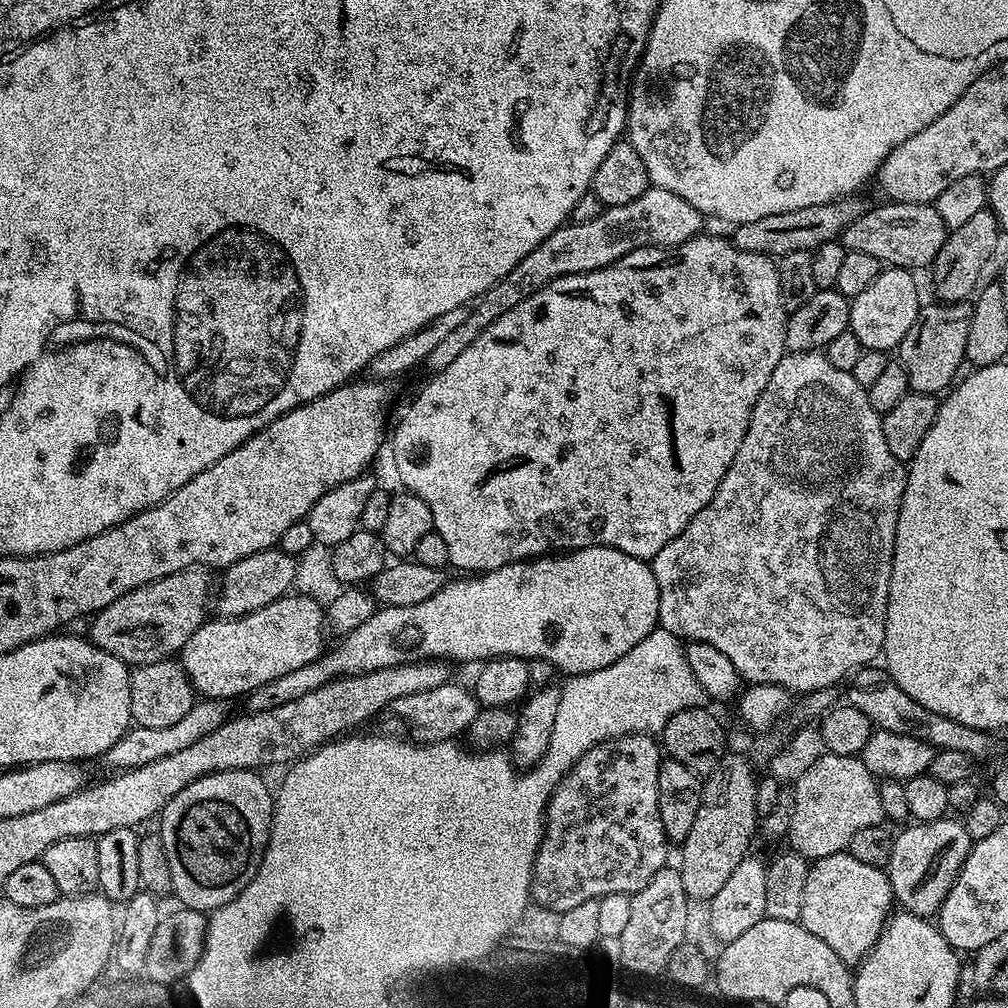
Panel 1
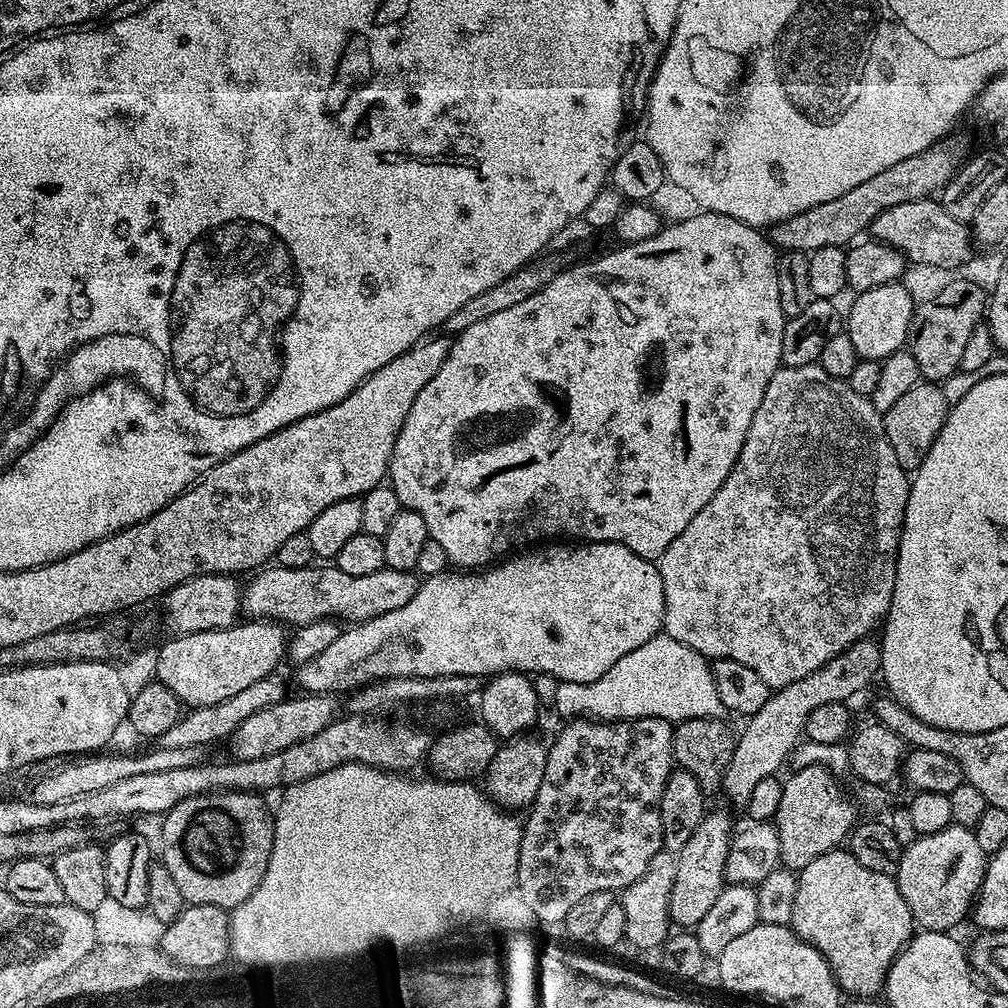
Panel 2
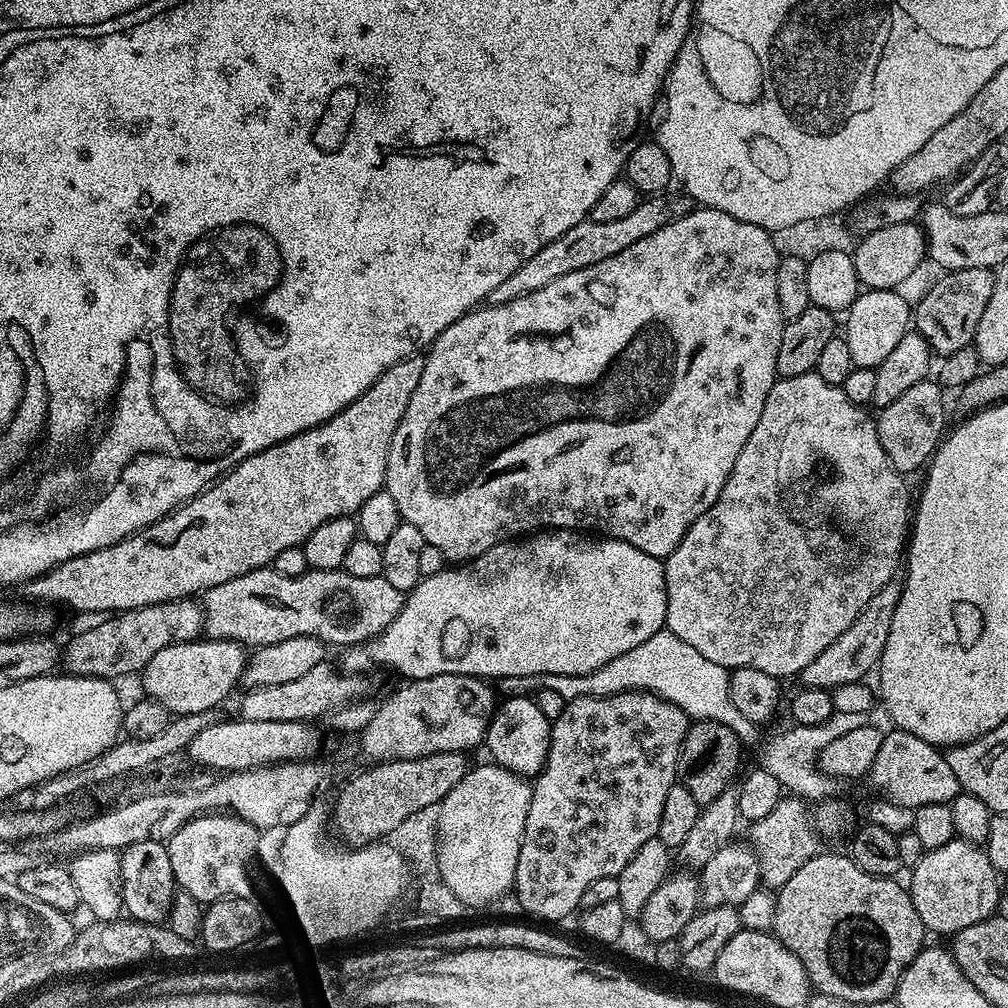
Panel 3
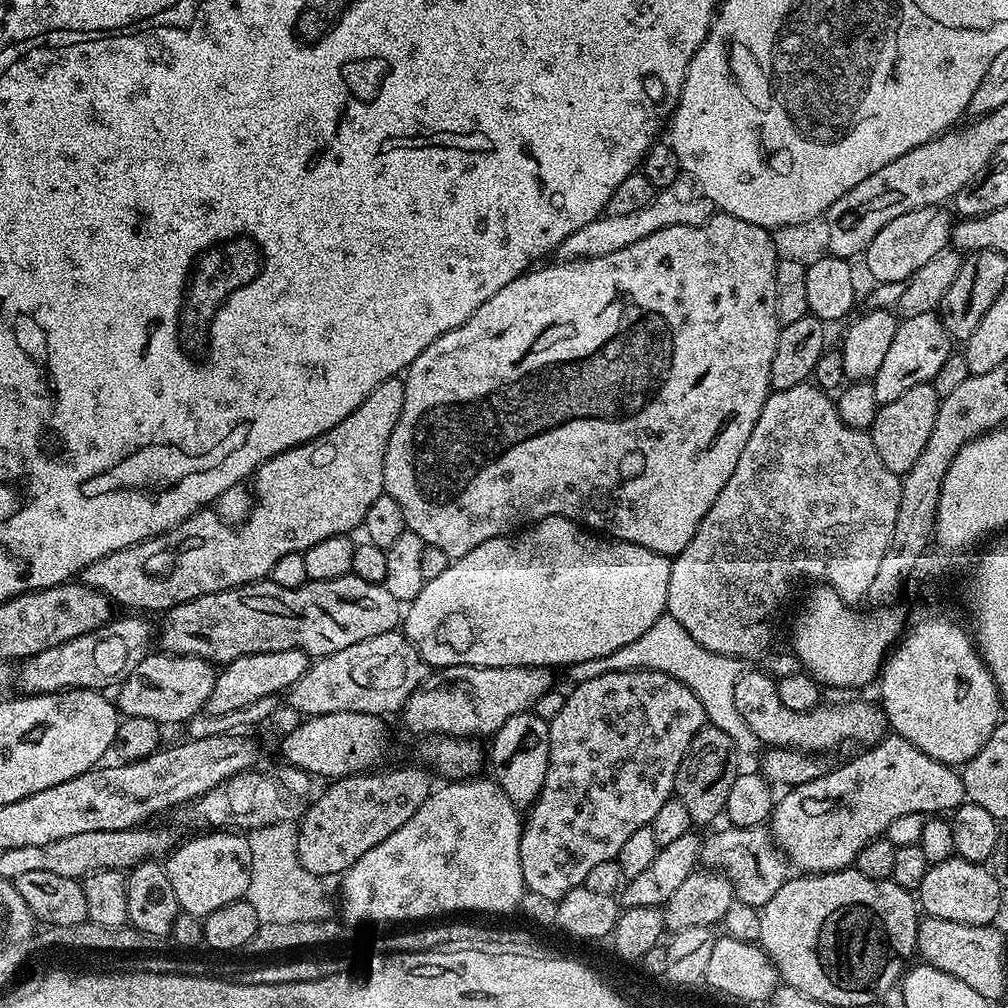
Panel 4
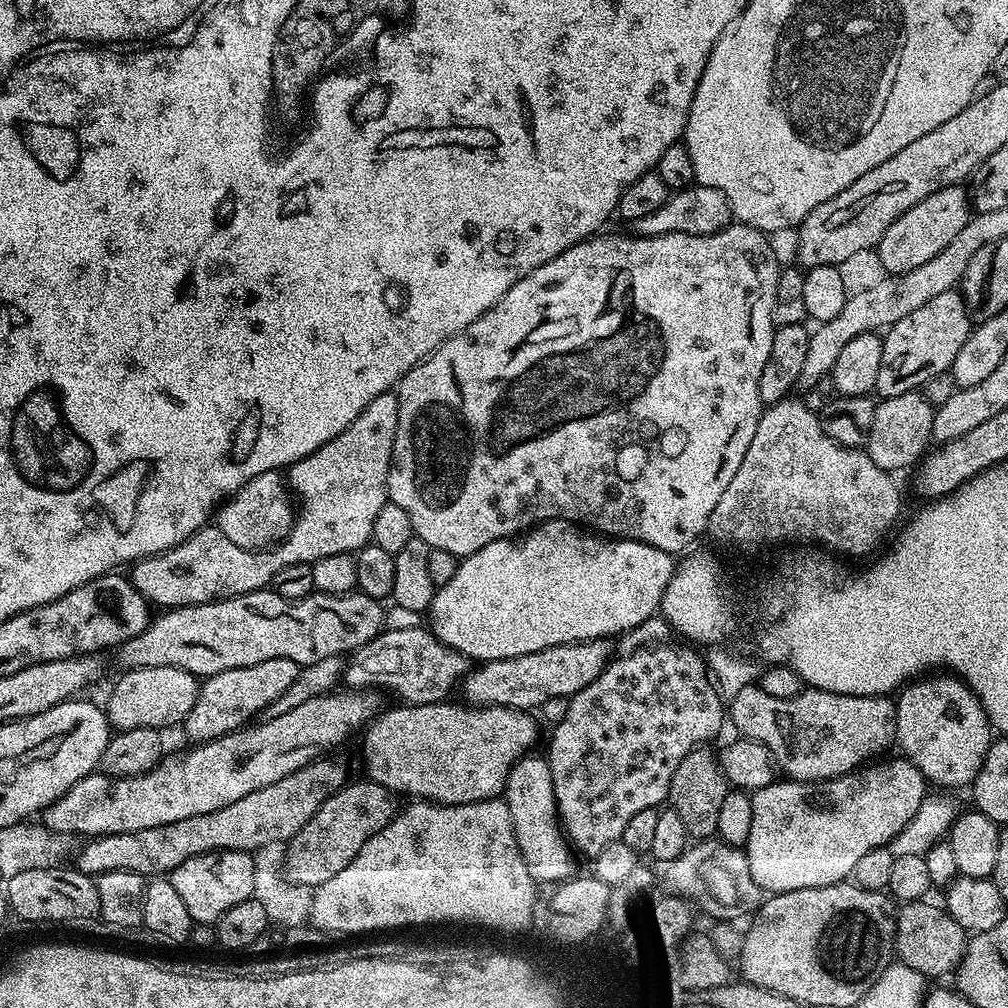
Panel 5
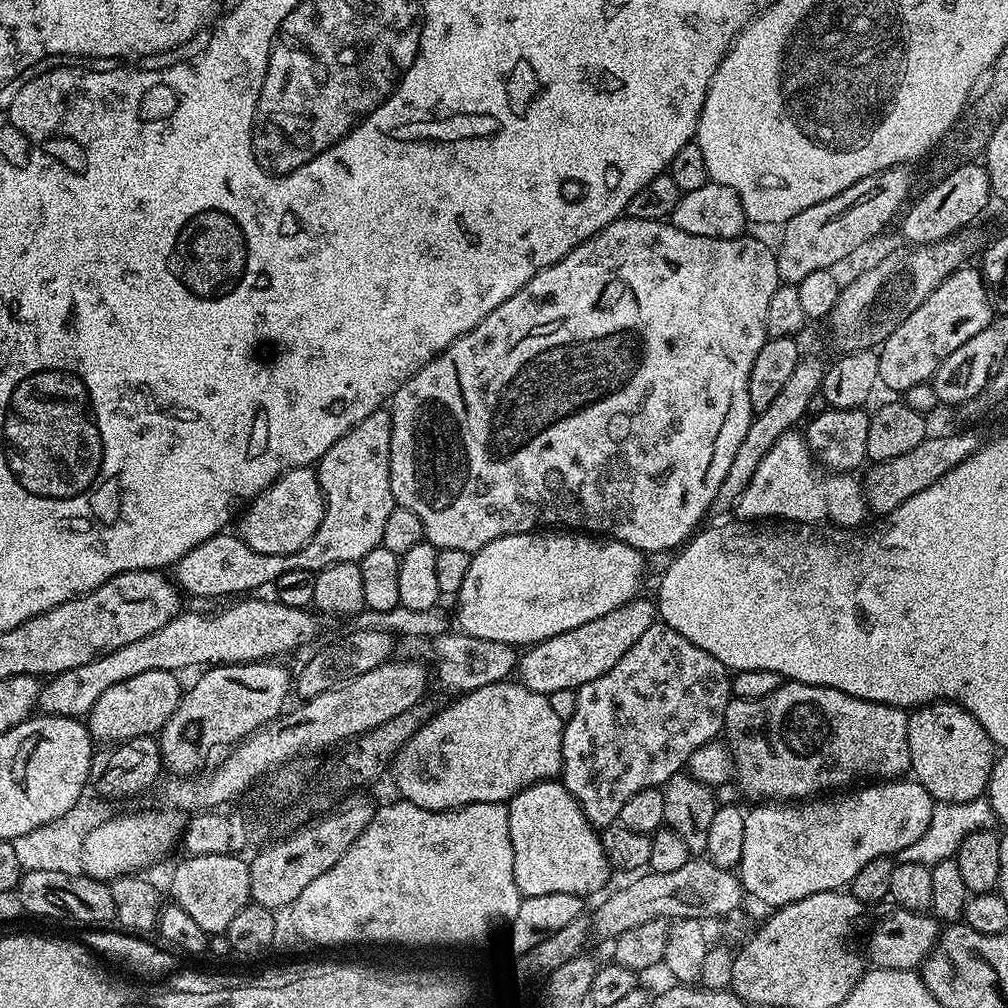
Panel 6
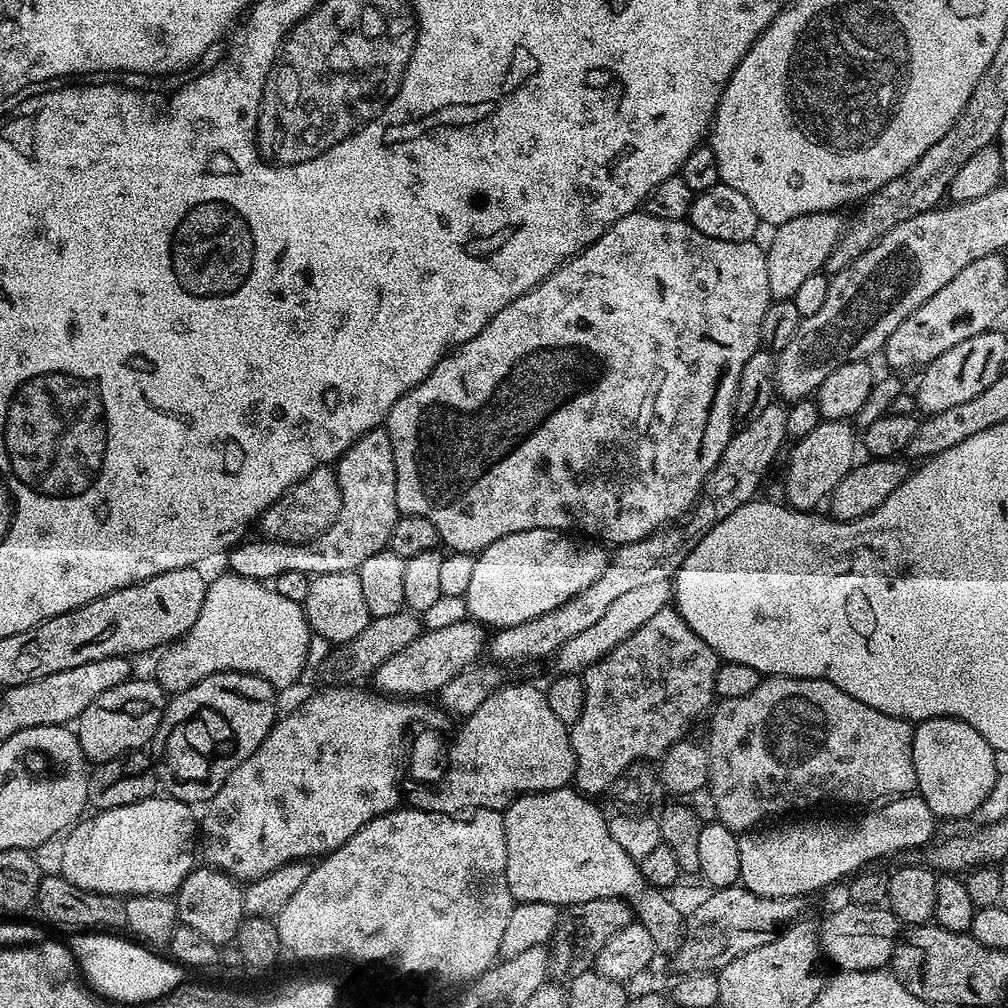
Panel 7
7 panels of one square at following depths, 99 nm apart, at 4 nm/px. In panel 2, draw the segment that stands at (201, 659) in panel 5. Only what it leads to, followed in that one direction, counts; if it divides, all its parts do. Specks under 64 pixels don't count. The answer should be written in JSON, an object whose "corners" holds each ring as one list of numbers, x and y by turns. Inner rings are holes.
{"corners":[[268,566,257,571,251,577,253,580,249,584,245,583,242,588,240,607,243,615,253,620,283,622,288,626,313,624,315,620,329,618,359,622,390,614,390,610,406,606,406,602,410,602,410,598,418,594,422,583,421,577,415,571,403,572,382,567,374,570,374,574,357,578,355,574,342,574,342,570,335,566,316,567]]}

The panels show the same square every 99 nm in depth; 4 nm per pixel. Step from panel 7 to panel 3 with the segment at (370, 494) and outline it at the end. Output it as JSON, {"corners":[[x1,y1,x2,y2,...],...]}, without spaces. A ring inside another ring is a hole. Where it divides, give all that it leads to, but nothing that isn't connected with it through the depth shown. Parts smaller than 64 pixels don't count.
{"corners":[[417,354,402,358,402,362,394,362,394,366,386,369,378,378,378,382,374,382,374,386,370,386,370,390,366,390,366,394,362,394,357,400,350,402,350,406,346,406,338,414,334,414,334,418,330,418,294,438,286,438,258,454,247,456,242,462,234,465,229,472,225,472,219,480,214,481,204,491,198,493,195,498,186,501,175,512,171,512,169,516,163,516,158,522,154,522,141,532,135,532,122,542,114,542,114,546,106,546,102,550,94,550,90,554,82,554,78,558,70,558,66,562,54,566,46,574,28,581,26,585,27,599,45,606,65,604,66,607,73,608,76,612,119,614,151,604,196,598,214,586,222,586,222,582,230,582,230,578,242,578,242,574,250,574,259,568,269,567,272,560,278,558,278,554,282,554,282,550,301,547,306,542,306,538,310,538,310,534,314,534,314,530,318,530,318,526,322,526,322,522,330,522,330,518,352,516,359,512,362,502,366,502,366,498,370,498,370,494,379,492,384,488,386,462,390,458,390,442,394,442,394,430,398,430,398,422,402,422,402,414,406,414,406,406,410,406,410,398,414,395,414,389,417,388,418,381,422,378,424,359,423,355]]}

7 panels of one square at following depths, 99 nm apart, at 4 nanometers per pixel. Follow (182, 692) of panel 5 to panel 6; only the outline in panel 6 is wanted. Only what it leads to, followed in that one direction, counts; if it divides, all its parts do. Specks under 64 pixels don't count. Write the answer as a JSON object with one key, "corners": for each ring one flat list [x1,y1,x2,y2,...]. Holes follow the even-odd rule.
{"corners":[[146,670,146,674,134,674,134,678,126,678,126,682,110,686,86,715,88,732,93,741,111,746,139,736,155,737,178,706,182,695,180,678,175,672]]}

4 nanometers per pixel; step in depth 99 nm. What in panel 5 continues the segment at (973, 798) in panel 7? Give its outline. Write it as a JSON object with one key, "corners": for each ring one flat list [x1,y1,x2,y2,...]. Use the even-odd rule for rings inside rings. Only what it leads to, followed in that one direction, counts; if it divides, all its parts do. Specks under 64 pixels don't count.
{"corners":[[928,674,923,678,917,678,904,685,899,689,898,695,895,697,896,701,896,739,895,743,900,744,903,759,909,760,914,766,918,766,918,770,925,776,925,779,930,781,933,785,941,784,941,789,952,790,948,788,964,788,967,789,975,780,978,770,982,770,982,762,986,758,986,754,990,750,992,741,994,739,994,729,988,722,988,715,985,714,983,706,978,702,978,698,972,691,968,689,968,685,960,679,959,676,951,674]]}

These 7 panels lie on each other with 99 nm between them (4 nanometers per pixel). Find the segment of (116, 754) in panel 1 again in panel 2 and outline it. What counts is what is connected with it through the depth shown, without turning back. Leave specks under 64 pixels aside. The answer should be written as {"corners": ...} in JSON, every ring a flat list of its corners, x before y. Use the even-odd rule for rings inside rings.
{"corners":[[273,674,266,678,258,678,258,682,246,686,246,690,241,690,240,693,234,694,222,702,214,702,214,706,202,706,185,711,180,720,174,722,174,726,170,726,170,730,166,730,166,734,159,736,159,747,194,746,201,748,209,746,208,744,216,744,219,740,220,743,227,741,233,730,242,726,242,722,246,722,246,718,250,718,250,714,258,714,258,710,266,710,270,706,281,704,286,699,284,684,278,677,279,675]]}

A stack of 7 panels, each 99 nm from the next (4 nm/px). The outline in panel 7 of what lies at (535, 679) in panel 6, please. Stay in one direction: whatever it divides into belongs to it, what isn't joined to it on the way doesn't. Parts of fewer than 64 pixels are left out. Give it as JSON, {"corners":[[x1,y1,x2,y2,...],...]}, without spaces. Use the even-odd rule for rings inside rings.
{"corners":[[672,580,648,583,622,594,615,602,610,602,606,614,602,614,602,618,598,618,598,622,594,622,594,626,582,630,582,634,570,638,570,642,566,642,556,651,554,661,556,660,557,669,555,671,560,674,583,673,584,669,601,660,606,654,610,654,610,650,614,650,614,646,626,642,626,638,630,638,630,634,634,634,634,630,638,630,638,626,643,626,648,619,654,618,654,614,658,614,658,610,669,607,673,596]]}

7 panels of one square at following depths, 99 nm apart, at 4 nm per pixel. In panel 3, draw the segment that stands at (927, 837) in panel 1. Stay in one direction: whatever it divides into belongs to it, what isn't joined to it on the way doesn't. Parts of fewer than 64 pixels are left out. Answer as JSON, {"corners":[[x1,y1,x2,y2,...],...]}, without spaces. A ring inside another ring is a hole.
{"corners":[[959,838,946,842,946,846,929,848,910,869,910,891,914,910,922,918,925,929,932,932,955,934,997,915,1001,907,1001,877,990,866,990,858,983,847]]}

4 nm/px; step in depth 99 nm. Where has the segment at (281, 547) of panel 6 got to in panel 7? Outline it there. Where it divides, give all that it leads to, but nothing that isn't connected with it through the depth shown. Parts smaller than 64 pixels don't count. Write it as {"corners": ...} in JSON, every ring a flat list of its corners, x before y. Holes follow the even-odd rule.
{"corners":[[331,465,315,468,306,478,300,480,290,490,280,495,264,511,258,526,265,539,273,543,308,543,325,532,341,510,341,488,338,486,335,469]]}

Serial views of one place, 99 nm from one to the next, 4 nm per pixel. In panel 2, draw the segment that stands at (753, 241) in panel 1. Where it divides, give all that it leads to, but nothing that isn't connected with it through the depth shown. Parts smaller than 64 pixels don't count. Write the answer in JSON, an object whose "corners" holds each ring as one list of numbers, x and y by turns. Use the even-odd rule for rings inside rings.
{"corners":[[945,138,922,154,914,154,914,158,905,158,903,162,881,170,874,174,874,178,842,194,842,198,834,198,834,202,822,202,822,206,814,206,802,214,794,214,794,218,771,225,772,243,780,250,809,254,822,246,844,248,851,245,857,238,863,237,866,230,871,229,874,218,878,218,882,210,890,210,890,206,899,206,901,202,927,200,947,186,966,159,963,142,952,139]]}

